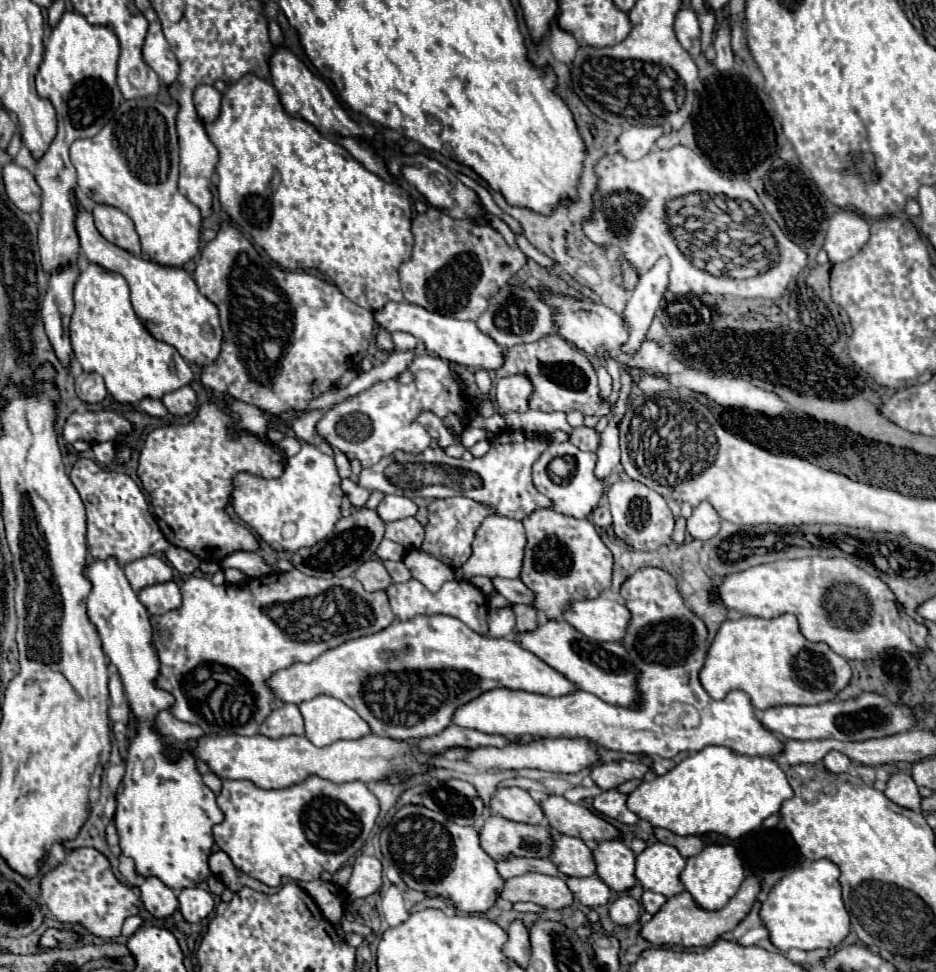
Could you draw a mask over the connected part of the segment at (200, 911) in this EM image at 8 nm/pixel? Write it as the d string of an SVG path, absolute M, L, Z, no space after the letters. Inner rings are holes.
M192 886L192 888L182 888L180 896L180 912L188 922L200 922L204 920L212 908L214 908L214 900L210 896L210 892L206 892L200 886Z

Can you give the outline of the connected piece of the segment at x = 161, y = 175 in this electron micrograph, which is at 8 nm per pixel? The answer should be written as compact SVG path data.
M138 98L138 100L126 100L118 106L118 110L114 112L114 116L108 120L108 124L94 136L94 138L86 138L86 140L76 140L70 148L70 158L72 164L78 172L78 192L84 194L88 200L92 200L94 204L106 204L106 206L114 206L118 210L122 210L124 214L128 214L132 218L132 222L136 224L136 232L140 236L142 242L142 252L150 256L150 260L164 264L164 266L184 266L196 252L198 252L198 240L200 240L200 210L178 192L178 138L176 138L176 112L178 106L172 104L162 104L154 98Z

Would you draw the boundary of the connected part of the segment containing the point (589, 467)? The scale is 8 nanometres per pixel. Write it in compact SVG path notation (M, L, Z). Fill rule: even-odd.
M564 442L564 444L550 444L542 454L540 458L534 462L532 466L532 482L536 486L536 490L544 496L548 496L552 500L552 510L558 512L558 514L564 514L564 516L572 516L572 518L588 518L590 512L596 508L602 492L604 492L604 484L600 480L596 480L594 476L594 464L596 464L596 456L594 452L582 452L578 450L574 444L570 442ZM556 456L572 456L574 458L574 464L576 464L576 470L574 474L570 476L570 480L556 480L550 472L548 472L548 464L556 458Z

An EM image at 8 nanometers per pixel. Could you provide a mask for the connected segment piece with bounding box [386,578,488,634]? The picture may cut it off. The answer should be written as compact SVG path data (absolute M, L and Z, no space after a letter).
M408 580L404 584L392 584L386 588L388 598L390 598L390 606L392 612L400 618L400 620L410 620L418 614L448 614L454 616L458 620L462 620L468 628L472 628L474 632L480 634L488 634L488 622L486 622L486 614L488 614L488 600L486 596L472 586L468 580L450 580L446 582L440 592L432 594L424 584L420 584L418 580Z

